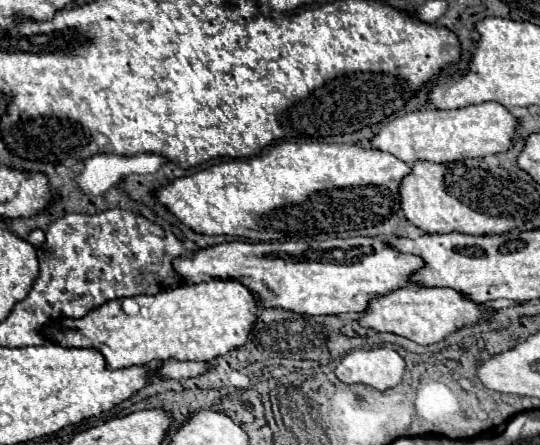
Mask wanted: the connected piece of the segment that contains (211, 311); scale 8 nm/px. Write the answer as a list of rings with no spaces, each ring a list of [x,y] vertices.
[[[210,280],[200,284],[184,284],[176,290],[166,290],[156,296],[136,296],[140,312],[128,316],[122,310],[122,300],[112,300],[92,310],[80,320],[64,320],[62,324],[52,324],[48,328],[48,338],[66,348],[96,348],[104,354],[108,368],[128,368],[150,362],[164,362],[168,358],[176,360],[214,360],[228,354],[234,348],[246,344],[258,316],[262,312],[260,300],[236,280]]]

